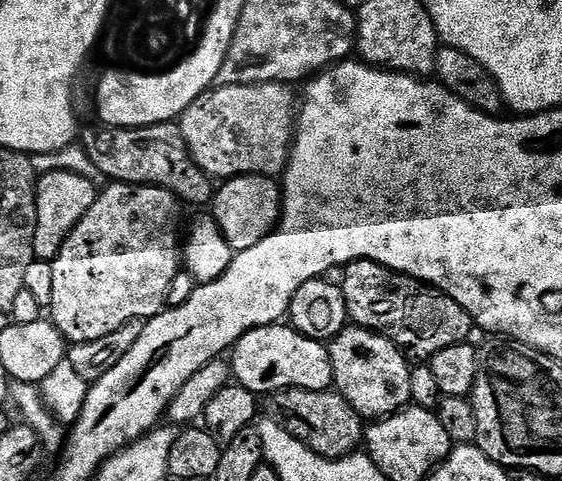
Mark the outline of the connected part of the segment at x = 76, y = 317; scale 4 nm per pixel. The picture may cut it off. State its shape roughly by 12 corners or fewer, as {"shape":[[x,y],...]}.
{"shape":[[109,183],[51,262],[73,345],[166,308],[182,206]]}

